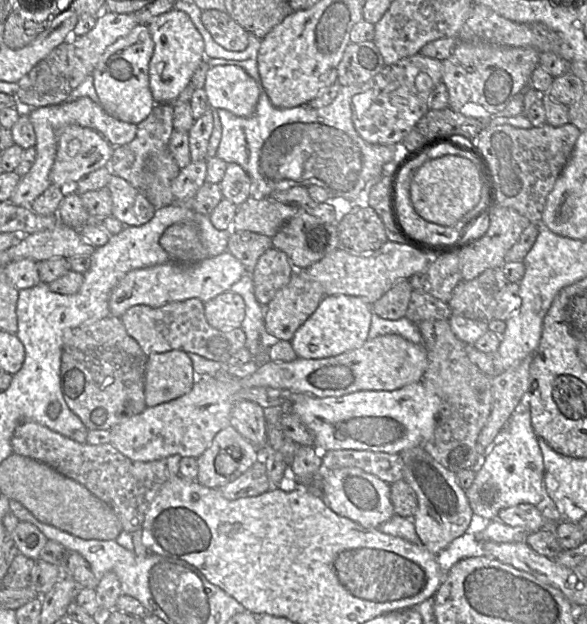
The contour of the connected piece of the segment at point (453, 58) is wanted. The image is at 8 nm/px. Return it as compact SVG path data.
M458 42L451 56L442 62L449 107L470 118L500 115L517 94L530 87L531 74L539 66L539 53L531 47Z

